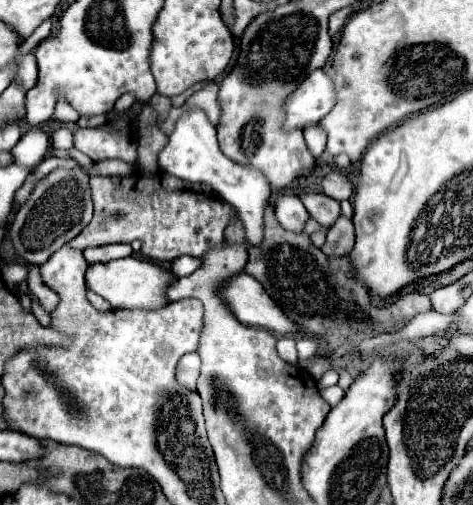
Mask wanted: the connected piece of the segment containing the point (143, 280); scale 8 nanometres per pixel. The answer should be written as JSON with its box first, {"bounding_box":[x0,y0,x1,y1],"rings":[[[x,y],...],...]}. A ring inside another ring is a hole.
{"bounding_box":[85,256,177,310],"rings":[[[129,256],[129,258],[121,258],[121,260],[111,260],[105,264],[91,264],[87,268],[85,280],[87,280],[87,286],[93,292],[97,292],[99,296],[103,296],[115,310],[117,308],[157,310],[157,308],[169,304],[165,294],[167,294],[167,288],[177,280],[177,276],[171,270],[161,268],[149,260]]]}

